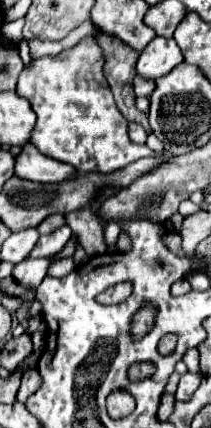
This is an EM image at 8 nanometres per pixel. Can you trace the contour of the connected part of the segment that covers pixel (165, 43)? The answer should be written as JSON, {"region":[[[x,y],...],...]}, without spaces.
{"region":[[[157,36],[151,44],[141,52],[137,62],[137,74],[143,78],[161,78],[169,74],[177,64],[183,62],[183,54],[173,38]]]}

